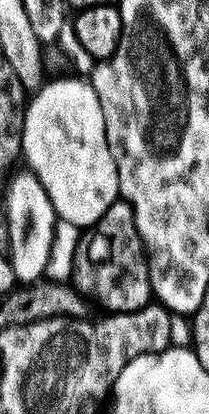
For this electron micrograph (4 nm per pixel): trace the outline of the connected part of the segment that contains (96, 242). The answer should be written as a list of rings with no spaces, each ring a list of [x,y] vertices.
[[[124,199],[116,200],[89,233],[92,234],[82,238],[76,249],[71,284],[85,298],[93,297],[105,305],[105,310],[115,313],[129,313],[149,305],[153,300],[150,258],[140,238],[132,205]]]

